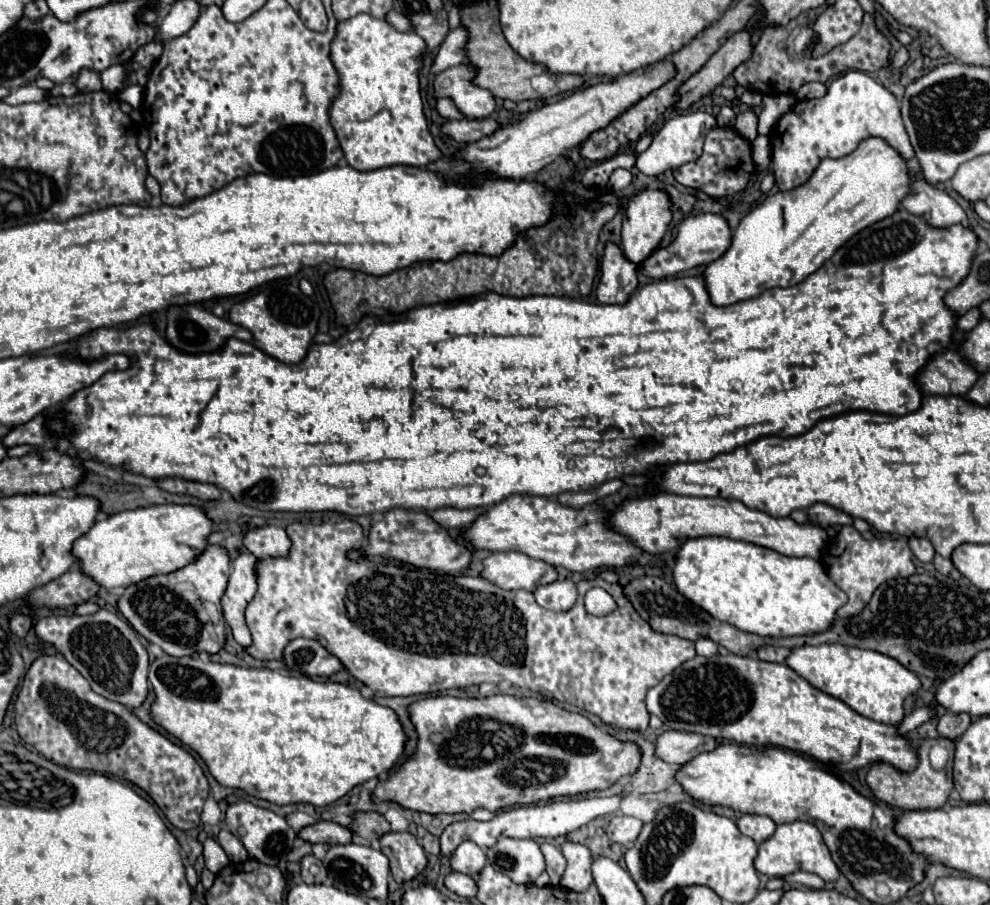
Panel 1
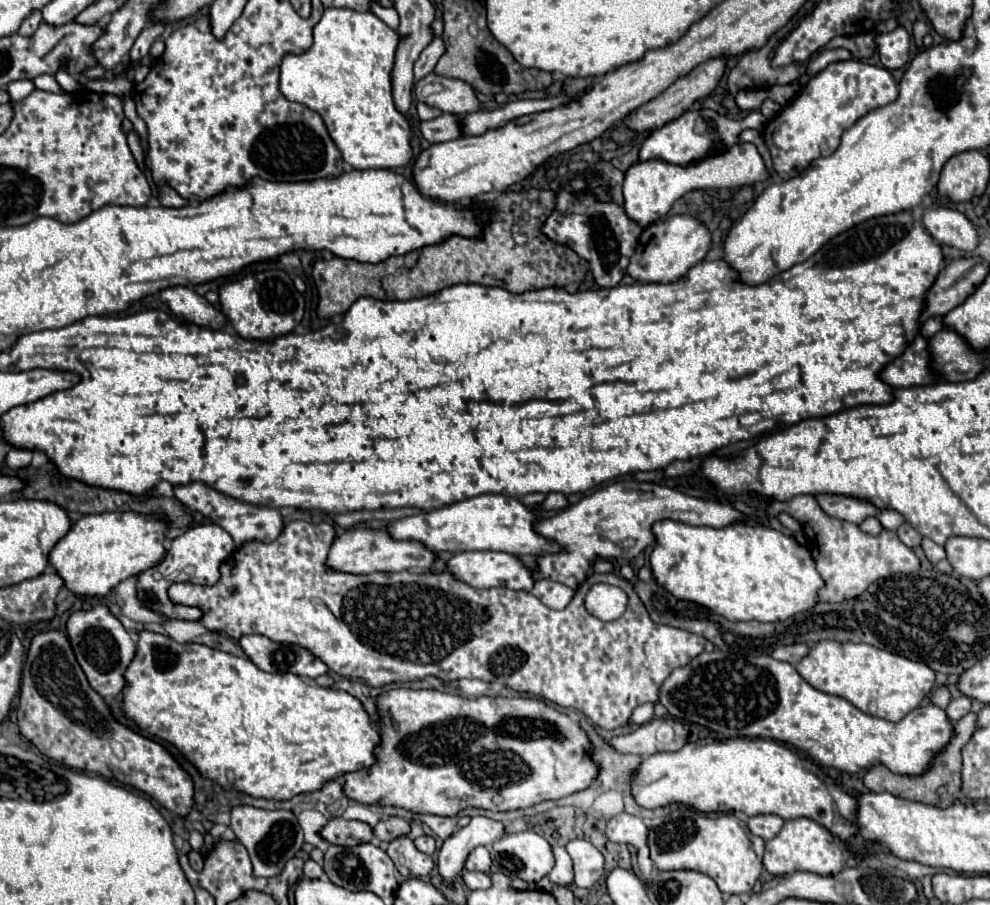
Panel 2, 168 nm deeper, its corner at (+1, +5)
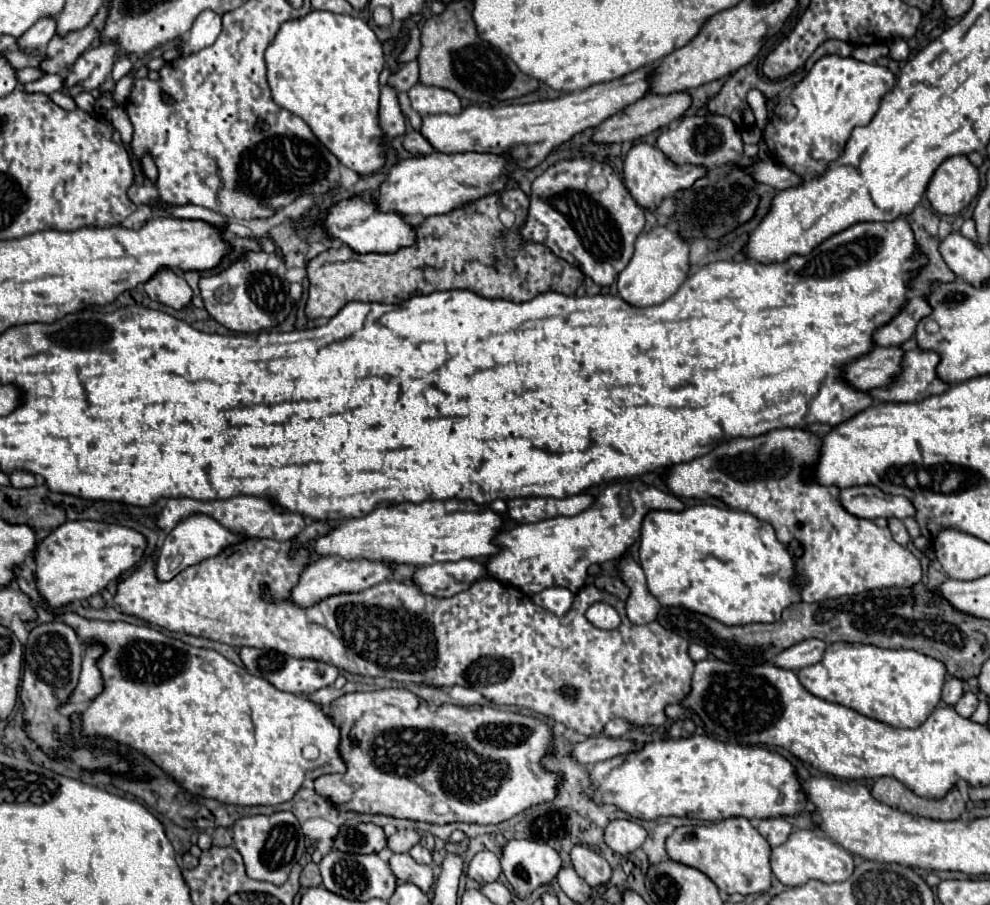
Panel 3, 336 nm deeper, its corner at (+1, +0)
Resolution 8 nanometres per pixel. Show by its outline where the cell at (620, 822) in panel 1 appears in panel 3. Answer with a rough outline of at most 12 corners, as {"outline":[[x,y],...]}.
{"outline":[[631,819],[605,827],[605,843],[615,853],[639,849],[647,831]]}

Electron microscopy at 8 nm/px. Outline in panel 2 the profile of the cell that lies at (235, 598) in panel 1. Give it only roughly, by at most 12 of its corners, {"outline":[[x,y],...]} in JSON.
{"outline":[[243,636],[239,646],[265,672],[317,678],[329,668],[305,648]]}

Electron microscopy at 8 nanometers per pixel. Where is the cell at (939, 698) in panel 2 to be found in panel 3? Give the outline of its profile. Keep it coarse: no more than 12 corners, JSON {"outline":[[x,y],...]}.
{"outline":[[951,677],[941,693],[945,705],[963,697],[963,683]]}

